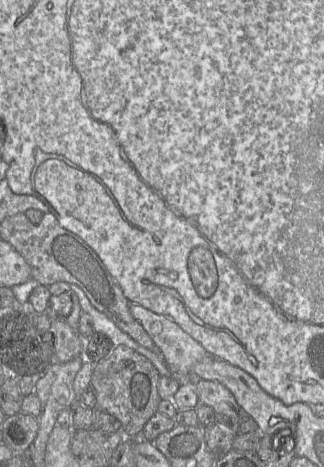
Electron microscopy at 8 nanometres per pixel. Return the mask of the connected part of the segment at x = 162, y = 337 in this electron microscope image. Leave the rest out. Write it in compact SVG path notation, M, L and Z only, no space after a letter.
M138 304L129 305L131 315L147 332L173 375L192 376L193 366L210 355L171 319Z

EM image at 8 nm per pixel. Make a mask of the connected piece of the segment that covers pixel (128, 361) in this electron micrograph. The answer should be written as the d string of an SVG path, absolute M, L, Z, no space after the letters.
M118 345L94 365L90 387L96 396L96 409L114 416L121 423L125 438L140 439L145 424L158 412L160 377L145 356L125 345Z

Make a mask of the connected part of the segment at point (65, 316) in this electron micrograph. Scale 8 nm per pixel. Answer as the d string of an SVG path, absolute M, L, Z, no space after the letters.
M56 282L47 286L50 298L43 313L52 320L58 320L68 324L75 333L79 333L79 317L82 312L79 300L75 292L67 282Z

